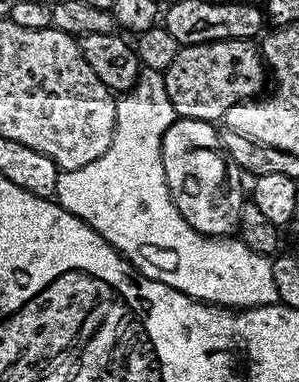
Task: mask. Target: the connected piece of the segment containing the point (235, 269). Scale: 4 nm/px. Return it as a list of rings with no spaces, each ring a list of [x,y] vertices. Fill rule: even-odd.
[[[132,97],[116,99],[116,128],[110,149],[82,169],[61,171],[56,202],[86,221],[145,279],[165,283],[217,307],[247,309],[279,304],[269,256],[254,252],[236,237],[199,235],[173,205],[160,152],[164,134],[178,118],[167,98],[159,97],[154,103],[128,98]]]

